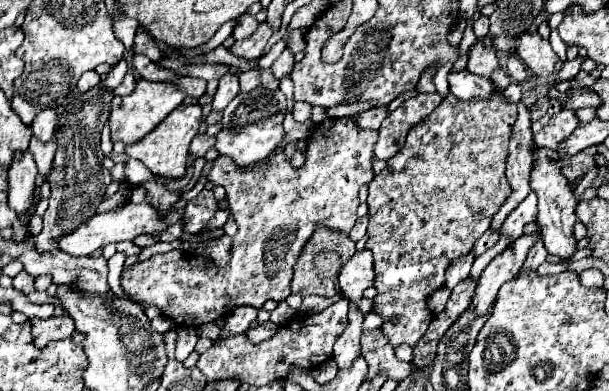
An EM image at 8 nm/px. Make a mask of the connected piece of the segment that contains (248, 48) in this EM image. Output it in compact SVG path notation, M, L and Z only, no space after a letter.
M261 23L259 29L251 37L247 37L243 41L235 41L231 45L231 53L239 55L239 57L247 57L247 59L257 59L257 57L261 57L263 47L267 45L271 35L273 35L273 31L269 31L269 25Z

